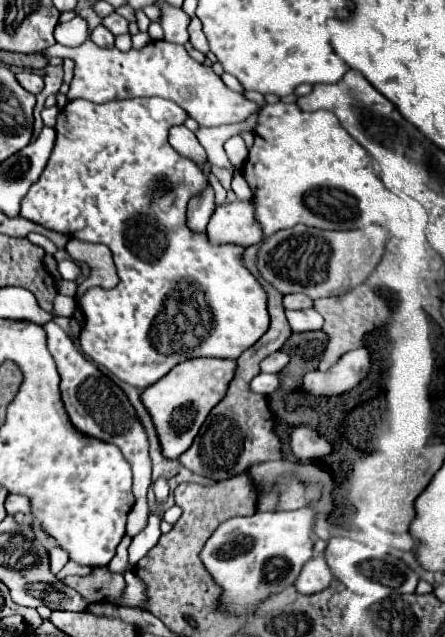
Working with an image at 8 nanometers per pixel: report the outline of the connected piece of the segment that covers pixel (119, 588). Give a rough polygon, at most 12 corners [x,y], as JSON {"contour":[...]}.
{"contour":[[108,567],[63,582],[88,603],[120,599],[124,581]]}

